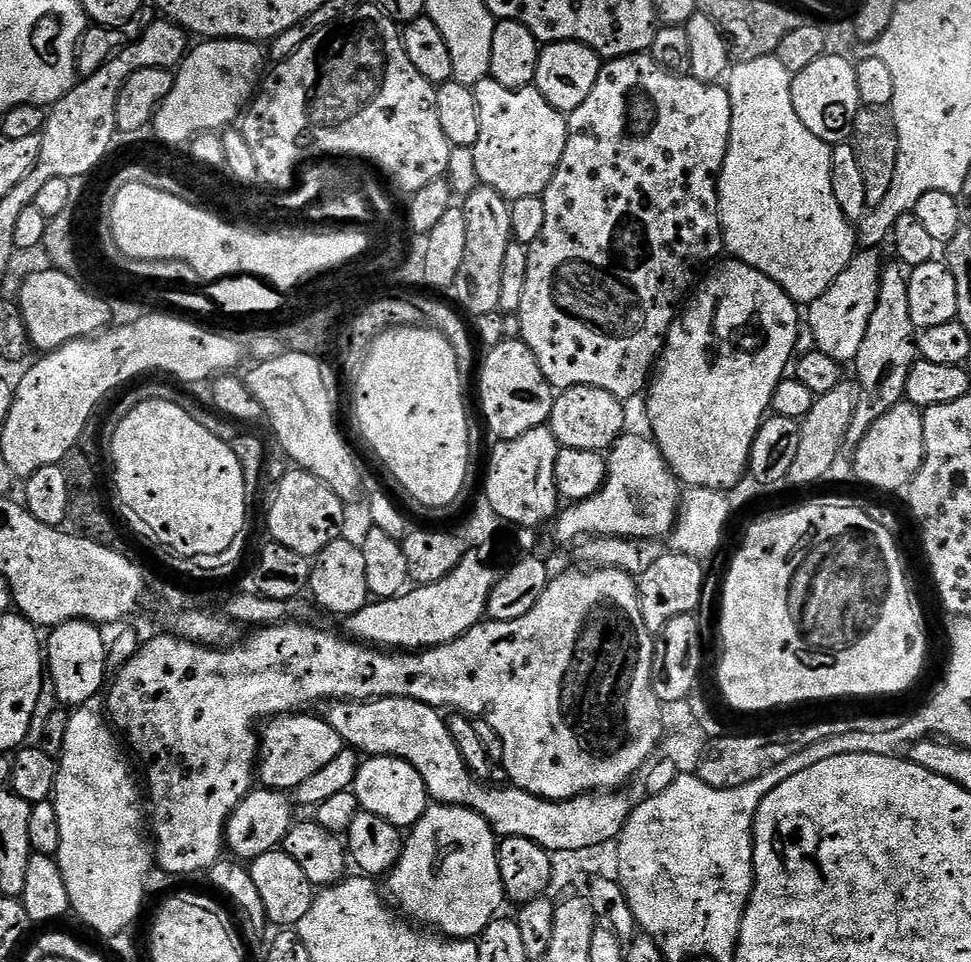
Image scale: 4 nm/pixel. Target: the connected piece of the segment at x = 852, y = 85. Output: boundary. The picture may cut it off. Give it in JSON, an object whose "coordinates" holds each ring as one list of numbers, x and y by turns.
{"coordinates":[[820,56,806,69,793,75,792,101,802,126,806,126,810,134,814,134,819,140,825,140,829,146,851,141,854,122,862,107,855,63,844,56]]}

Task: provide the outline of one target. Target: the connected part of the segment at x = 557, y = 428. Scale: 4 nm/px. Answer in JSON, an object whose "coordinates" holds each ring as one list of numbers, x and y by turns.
{"coordinates":[[594,386,565,388,552,401,550,427,561,448,594,450,604,454,625,435,624,408,625,401,606,390,598,390]]}

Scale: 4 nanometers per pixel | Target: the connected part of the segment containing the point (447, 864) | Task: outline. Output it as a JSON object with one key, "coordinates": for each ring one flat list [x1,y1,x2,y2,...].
{"coordinates":[[433,803,426,809,423,818,412,825,404,841,399,862,387,873,387,895,396,899,395,907,400,907,409,921,427,926,448,938,471,940,479,937,490,921,497,919,499,912,496,911,506,904,502,874,498,870,499,853,496,833,486,818,479,816,473,808]]}

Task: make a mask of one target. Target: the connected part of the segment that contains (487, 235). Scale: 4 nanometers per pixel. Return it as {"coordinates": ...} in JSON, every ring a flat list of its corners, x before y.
{"coordinates":[[476,186,462,201,462,207,466,214,466,258,462,258,462,270,458,270,454,293,465,313,488,316,499,309,502,298,502,262,506,259,506,250,514,242,510,226,512,206,498,190]]}

